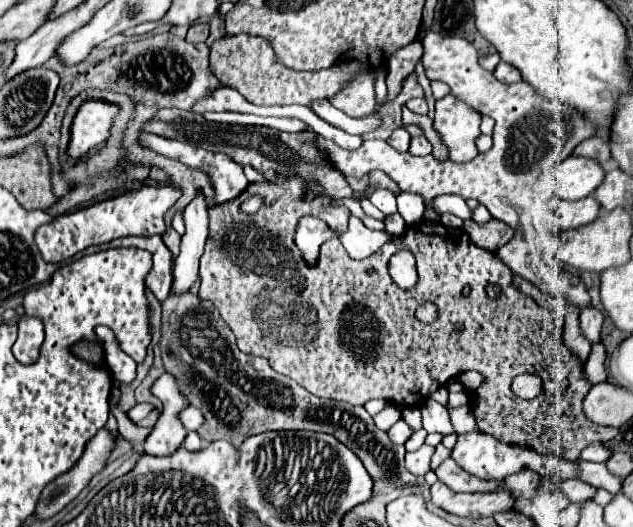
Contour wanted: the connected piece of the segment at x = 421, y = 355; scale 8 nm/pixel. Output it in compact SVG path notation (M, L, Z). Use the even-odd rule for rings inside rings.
M275 179L269 185L249 185L239 197L209 209L211 223L199 267L199 297L215 303L221 317L237 335L237 345L243 353L269 359L275 371L291 377L317 397L347 401L351 405L365 405L371 399L385 399L407 409L421 409L425 399L449 379L473 369L483 373L487 379L485 385L475 391L477 394L471 406L481 433L493 435L501 443L523 445L537 453L569 461L579 459L579 453L587 445L609 441L617 435L615 427L601 427L587 421L581 401L591 385L585 379L583 367L563 345L561 327L557 331L547 331L547 327L555 325L553 315L547 309L543 311L531 297L523 299L523 293L511 285L511 269L495 253L475 245L463 229L421 221L417 225L409 225L399 243L385 243L375 255L363 261L351 259L339 237L333 237L321 245L317 265L309 267L303 265L293 243L299 219L303 215L315 215L325 223L331 223L335 233L345 233L349 209L325 207L329 203L327 197L313 197L309 203L301 203L305 195L306 186L301 179ZM253 195L265 197L265 203L253 215L243 213L241 197ZM399 245L409 249L417 259L419 283L409 291L399 289L387 273L389 257L397 253ZM369 267L373 267L373 275L367 273ZM487 285L499 285L499 297L489 299ZM463 287L471 287L467 297L461 297ZM423 301L433 301L439 307L439 317L433 325L421 325L415 319L415 309ZM455 323L461 323L463 331L455 331ZM523 373L537 375L543 381L543 393L531 401L519 399L511 391L511 381Z

